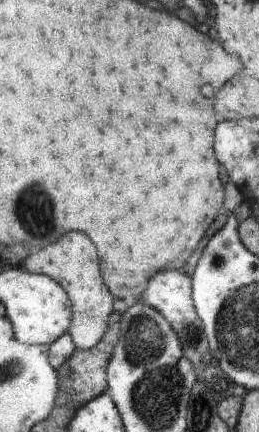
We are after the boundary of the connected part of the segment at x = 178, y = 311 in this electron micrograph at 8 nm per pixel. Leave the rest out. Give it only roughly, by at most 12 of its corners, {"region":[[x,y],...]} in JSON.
{"region":[[217,215],[191,258],[149,281],[138,302],[174,327],[190,361],[208,340],[193,301],[193,276],[207,243],[225,226]]}

